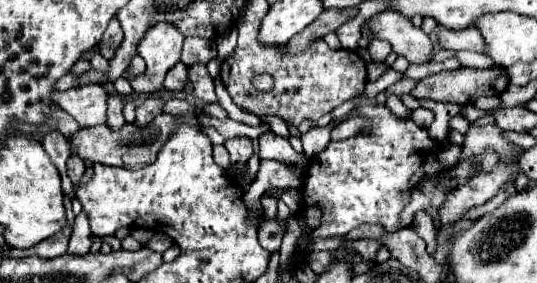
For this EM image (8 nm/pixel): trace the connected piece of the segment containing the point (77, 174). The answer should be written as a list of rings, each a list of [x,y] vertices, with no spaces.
[[[71,156],[71,158],[69,158],[69,162],[67,162],[67,166],[69,166],[67,174],[69,174],[71,182],[75,182],[75,184],[77,184],[77,182],[81,180],[83,172],[85,172],[85,162],[83,162],[81,158],[75,158],[75,156]]]

